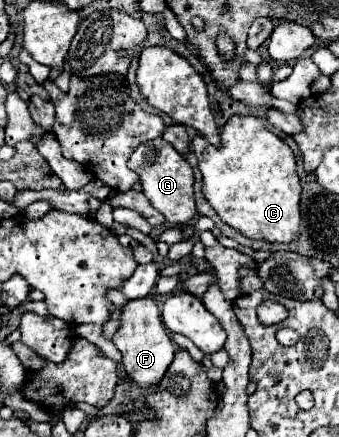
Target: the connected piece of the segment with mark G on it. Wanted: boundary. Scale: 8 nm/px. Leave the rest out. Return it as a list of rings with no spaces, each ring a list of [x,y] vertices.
[[[155,138],[151,142],[141,144],[131,154],[129,168],[139,174],[143,184],[143,194],[147,196],[151,206],[165,216],[169,224],[185,226],[195,218],[197,210],[195,210],[195,198],[193,198],[193,168],[167,140]]]

